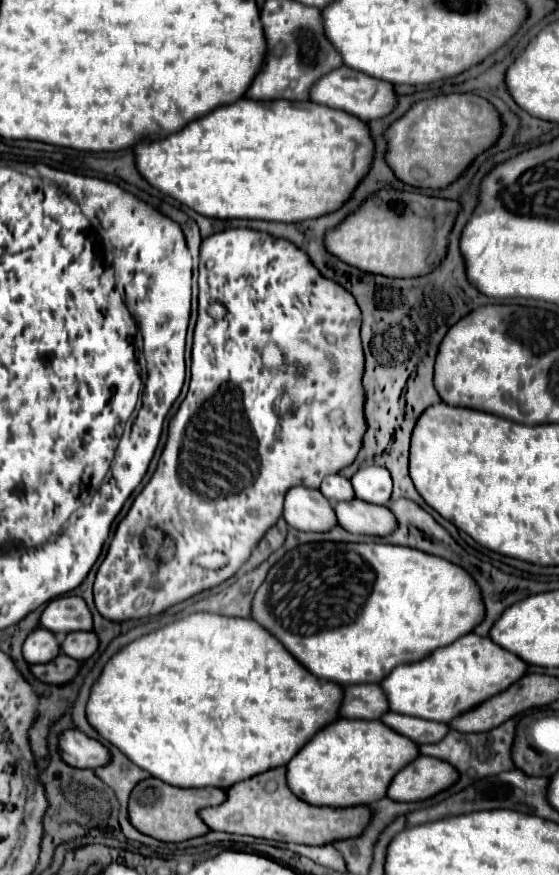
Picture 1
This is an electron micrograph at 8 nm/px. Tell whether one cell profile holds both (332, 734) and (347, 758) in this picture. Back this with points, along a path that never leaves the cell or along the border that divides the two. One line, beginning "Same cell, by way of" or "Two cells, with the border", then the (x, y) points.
Same cell, by way of (338, 746)

